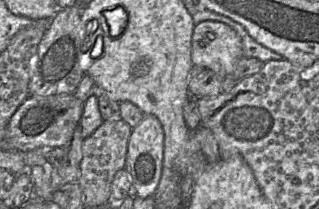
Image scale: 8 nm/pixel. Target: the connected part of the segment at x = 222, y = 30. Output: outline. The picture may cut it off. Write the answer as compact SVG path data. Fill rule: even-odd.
M216 21L195 25L191 54L194 66L210 69L225 78L233 75L242 57L242 41L231 27Z

